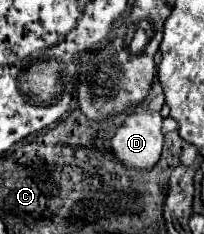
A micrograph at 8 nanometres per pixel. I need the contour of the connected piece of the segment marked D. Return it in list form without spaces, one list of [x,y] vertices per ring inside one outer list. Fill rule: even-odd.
[[[148,108],[132,112],[110,142],[114,158],[138,170],[150,170],[158,162],[164,146],[162,122],[160,112]]]

